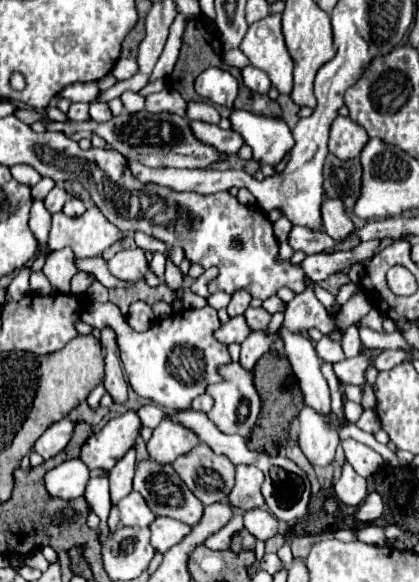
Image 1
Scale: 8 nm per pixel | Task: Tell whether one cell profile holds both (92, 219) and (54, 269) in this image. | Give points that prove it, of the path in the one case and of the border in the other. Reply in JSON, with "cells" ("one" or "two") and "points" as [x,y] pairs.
{"cells":"two","points":[[49,252],[59,251],[60,249],[65,249],[66,247],[69,247],[70,249],[72,249],[76,261]]}

